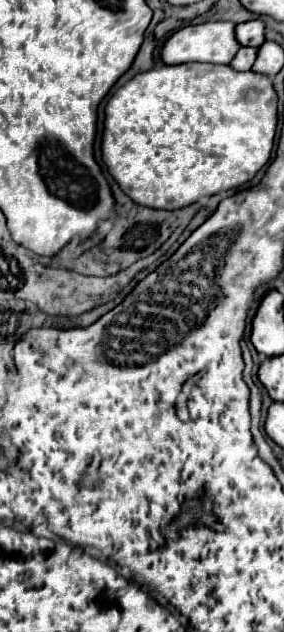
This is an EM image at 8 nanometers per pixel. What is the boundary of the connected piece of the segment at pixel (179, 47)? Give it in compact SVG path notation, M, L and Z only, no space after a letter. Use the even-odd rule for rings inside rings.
M201 23L201 25L187 25L177 29L161 47L161 61L165 65L181 65L181 63L201 62L219 63L227 65L233 55L239 51L239 43L235 39L235 25L233 23Z

